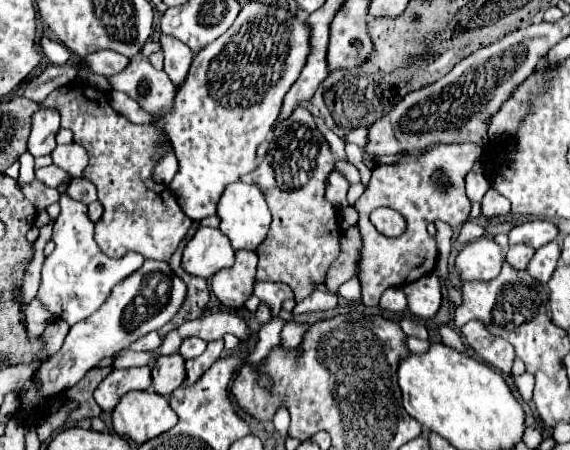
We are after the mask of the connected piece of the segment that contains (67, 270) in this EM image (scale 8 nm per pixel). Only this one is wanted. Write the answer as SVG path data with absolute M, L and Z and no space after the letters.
M65 193L60 196L61 212L52 222L56 244L54 252L44 260L42 282L36 298L52 314L52 318L64 320L70 326L88 318L96 312L110 296L112 288L138 272L144 264L144 256L138 252L128 252L122 258L106 256L94 242L94 222L88 218L88 208L81 202L72 200Z

